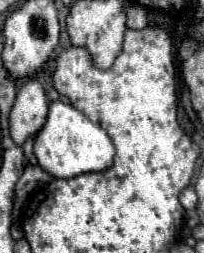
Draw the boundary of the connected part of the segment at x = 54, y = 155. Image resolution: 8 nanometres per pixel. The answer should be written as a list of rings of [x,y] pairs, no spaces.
[[[52,101],[48,109],[48,121],[34,139],[34,153],[38,165],[56,179],[70,179],[82,173],[106,171],[114,161],[114,145],[108,133],[92,123],[84,113],[62,101]]]

